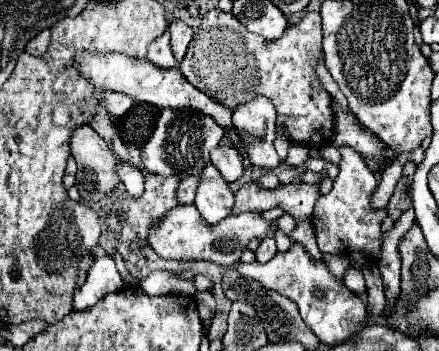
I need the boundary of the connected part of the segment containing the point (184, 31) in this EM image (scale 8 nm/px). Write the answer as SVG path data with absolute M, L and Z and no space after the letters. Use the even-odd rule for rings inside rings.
M174 21L174 23L170 23L168 31L172 35L172 51L174 51L174 57L180 63L180 59L186 55L186 49L188 49L190 39L192 39L192 29L188 25L184 25L182 21Z

